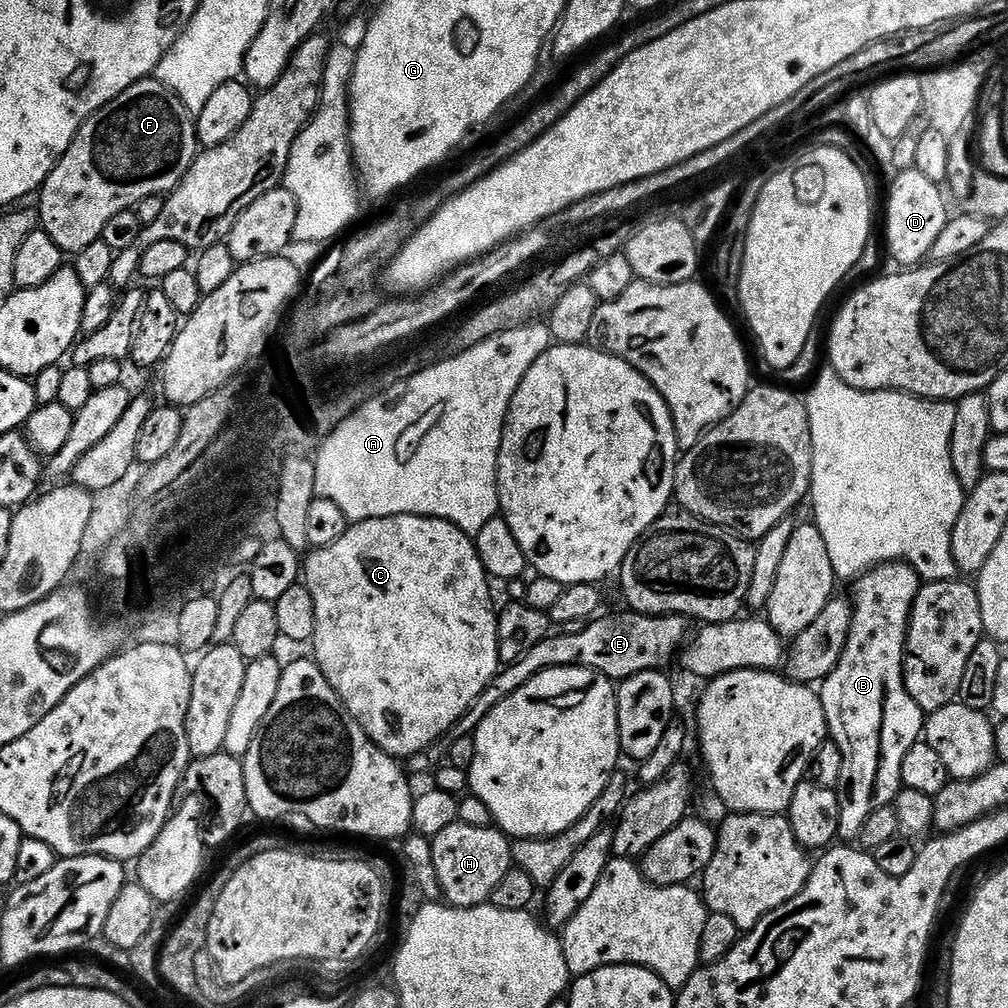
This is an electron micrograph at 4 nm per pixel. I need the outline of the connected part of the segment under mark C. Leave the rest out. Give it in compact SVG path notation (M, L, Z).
M387 516L353 523L346 530L346 534L338 538L338 542L307 553L302 564L302 583L314 602L311 655L324 675L324 680L336 693L337 701L341 705L344 703L343 711L387 756L407 758L419 752L428 752L431 744L443 732L444 735L451 733L452 727L459 722L462 714L466 714L466 710L479 698L482 690L490 686L490 682L502 667L496 625L498 612L497 609L492 609L492 592L488 589L490 577L478 558L475 539L469 533L458 530L458 526L450 522L433 516Z

